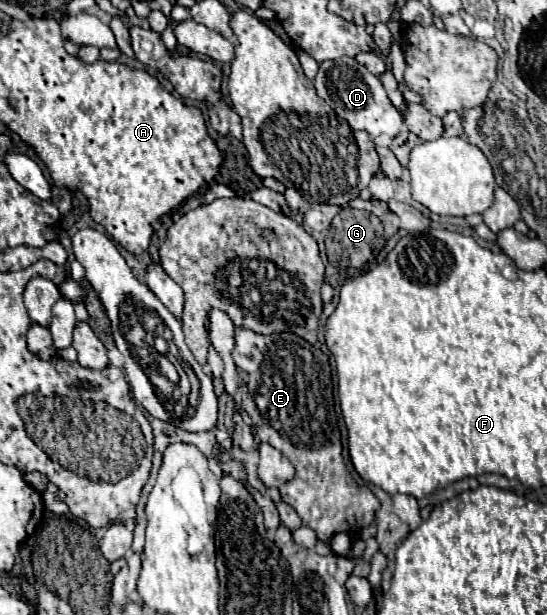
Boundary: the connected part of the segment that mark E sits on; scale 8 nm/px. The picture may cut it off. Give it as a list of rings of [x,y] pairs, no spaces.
[[[235,328],[233,360],[237,364],[237,372],[241,376],[243,390],[245,390],[241,392],[241,406],[251,416],[257,436],[261,438],[261,442],[269,442],[273,448],[283,452],[295,466],[293,480],[279,488],[283,502],[287,502],[297,510],[299,518],[303,520],[303,526],[313,528],[321,542],[329,542],[339,532],[357,534],[363,528],[367,528],[375,520],[375,512],[379,510],[379,500],[371,490],[365,492],[365,488],[357,486],[357,482],[349,476],[343,464],[329,358],[327,362],[317,360],[317,356],[313,354],[313,346],[291,332],[261,336],[245,328]]]

